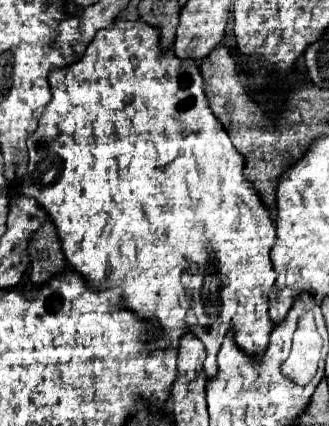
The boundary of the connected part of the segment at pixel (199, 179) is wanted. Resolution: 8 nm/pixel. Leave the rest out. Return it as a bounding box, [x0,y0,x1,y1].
[21,20,277,380]

